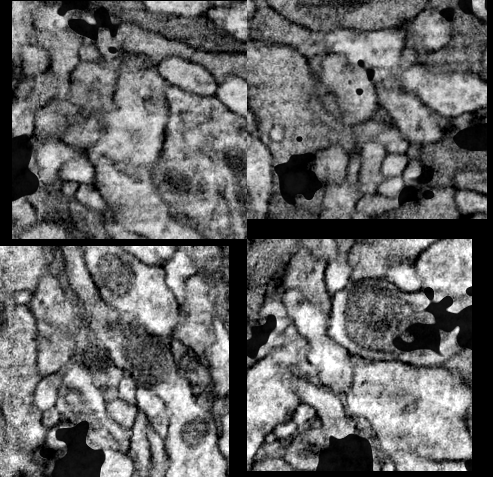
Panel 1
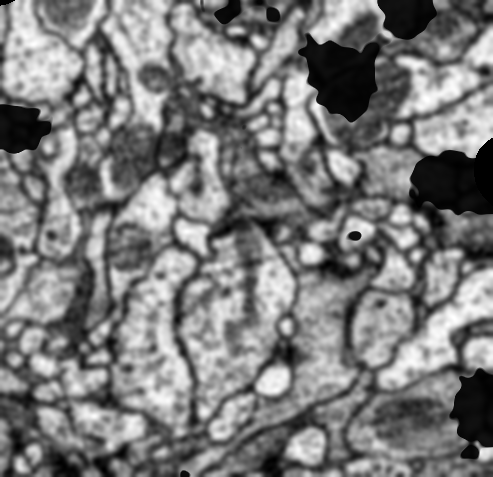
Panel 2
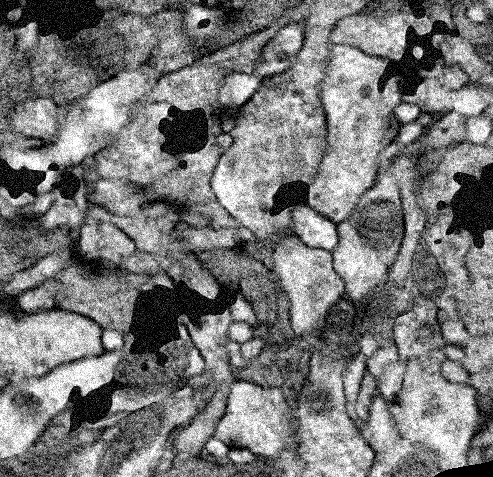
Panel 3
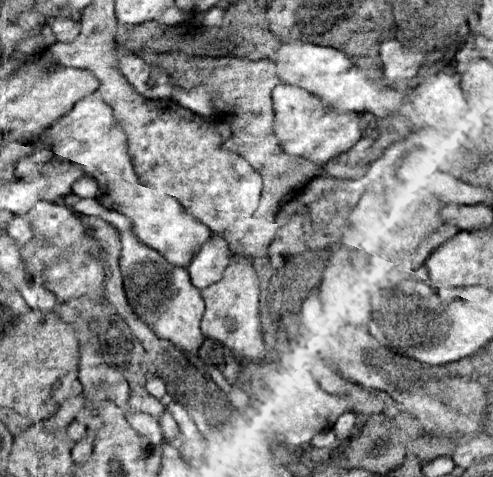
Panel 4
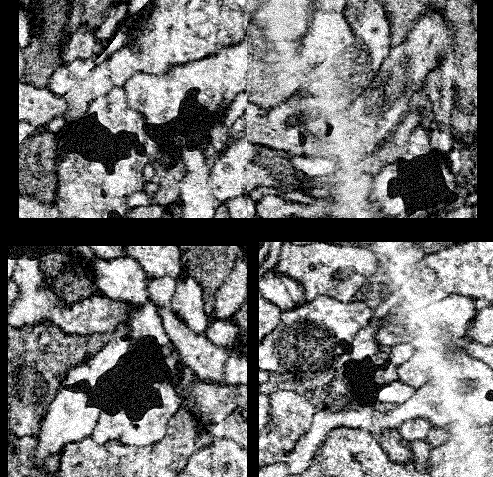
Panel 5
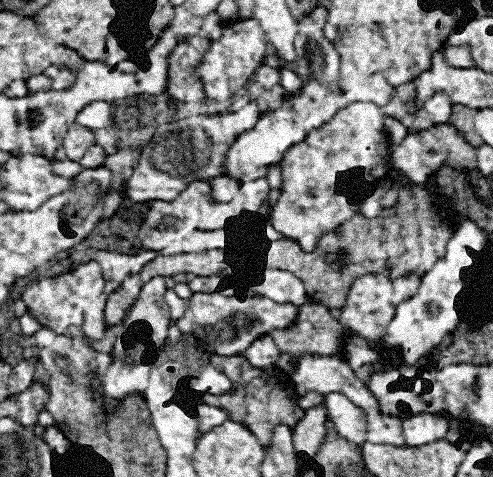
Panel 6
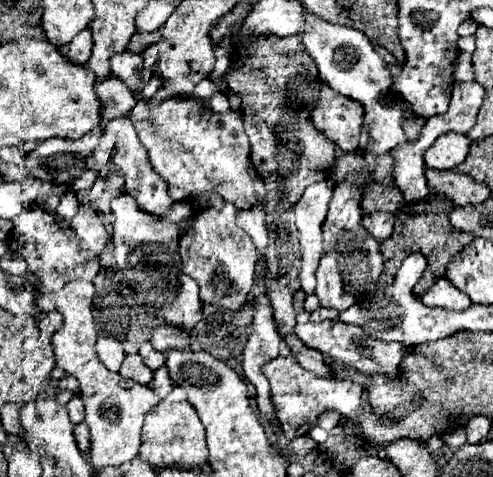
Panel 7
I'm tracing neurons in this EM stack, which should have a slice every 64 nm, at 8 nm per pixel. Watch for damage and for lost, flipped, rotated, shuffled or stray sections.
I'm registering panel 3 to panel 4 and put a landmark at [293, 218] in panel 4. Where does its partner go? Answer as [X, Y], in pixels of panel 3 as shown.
[193, 231]

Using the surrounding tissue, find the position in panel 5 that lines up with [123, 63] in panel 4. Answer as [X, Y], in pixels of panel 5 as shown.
[63, 82]

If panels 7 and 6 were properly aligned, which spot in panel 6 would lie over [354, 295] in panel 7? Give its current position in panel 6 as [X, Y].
[195, 332]

